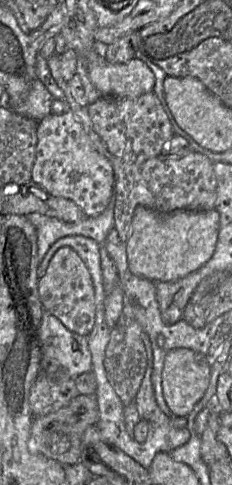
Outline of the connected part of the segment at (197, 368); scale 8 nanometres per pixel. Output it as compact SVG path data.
M187 348L166 355L163 394L173 416L186 418L204 397L211 380L210 360Z

